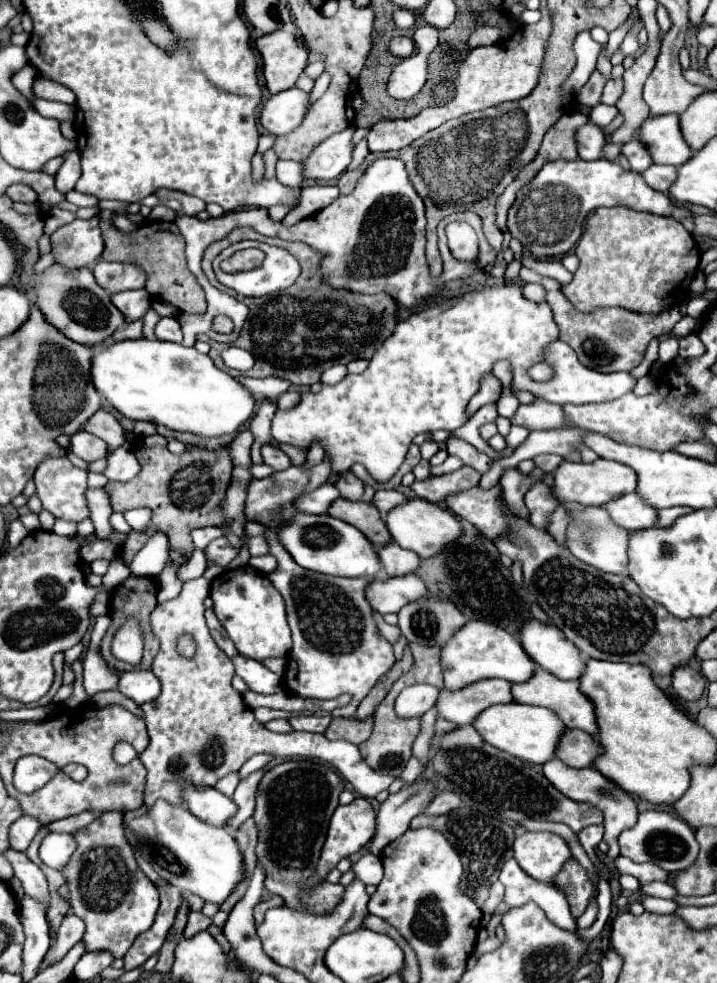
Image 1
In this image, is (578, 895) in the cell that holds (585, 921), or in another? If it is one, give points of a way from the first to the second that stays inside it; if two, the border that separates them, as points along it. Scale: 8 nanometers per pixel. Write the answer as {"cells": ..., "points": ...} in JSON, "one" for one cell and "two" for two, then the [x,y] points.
{"cells":"two","points":[[576,920],[579,917],[581,917],[581,915],[583,915],[583,913],[586,911],[590,898],[592,898],[592,896],[596,893]]}

